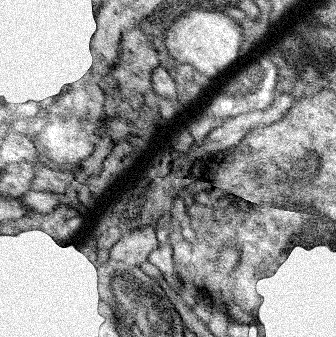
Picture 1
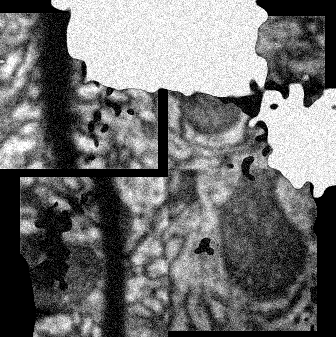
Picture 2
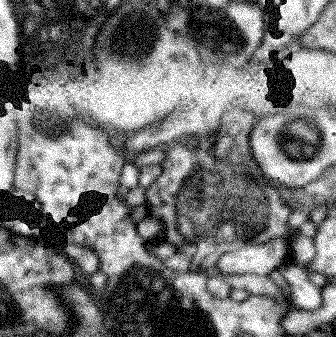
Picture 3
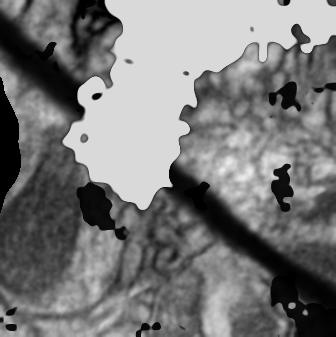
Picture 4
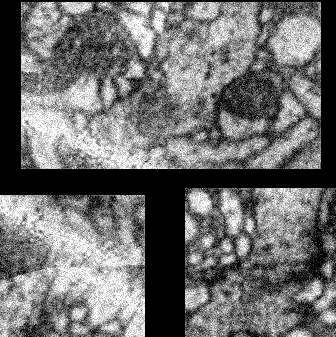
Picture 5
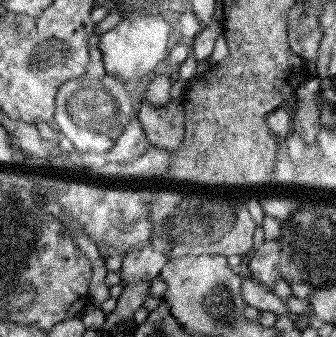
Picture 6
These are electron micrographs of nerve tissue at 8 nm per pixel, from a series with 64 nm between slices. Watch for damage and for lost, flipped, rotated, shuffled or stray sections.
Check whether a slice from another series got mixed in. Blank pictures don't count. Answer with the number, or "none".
3

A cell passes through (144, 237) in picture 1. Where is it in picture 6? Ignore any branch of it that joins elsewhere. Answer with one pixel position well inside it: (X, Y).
(205, 292)

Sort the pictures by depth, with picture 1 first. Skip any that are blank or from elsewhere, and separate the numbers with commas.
1, 2, 4, 5, 6

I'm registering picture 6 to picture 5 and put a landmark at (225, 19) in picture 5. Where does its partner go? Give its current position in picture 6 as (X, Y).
(52, 12)

